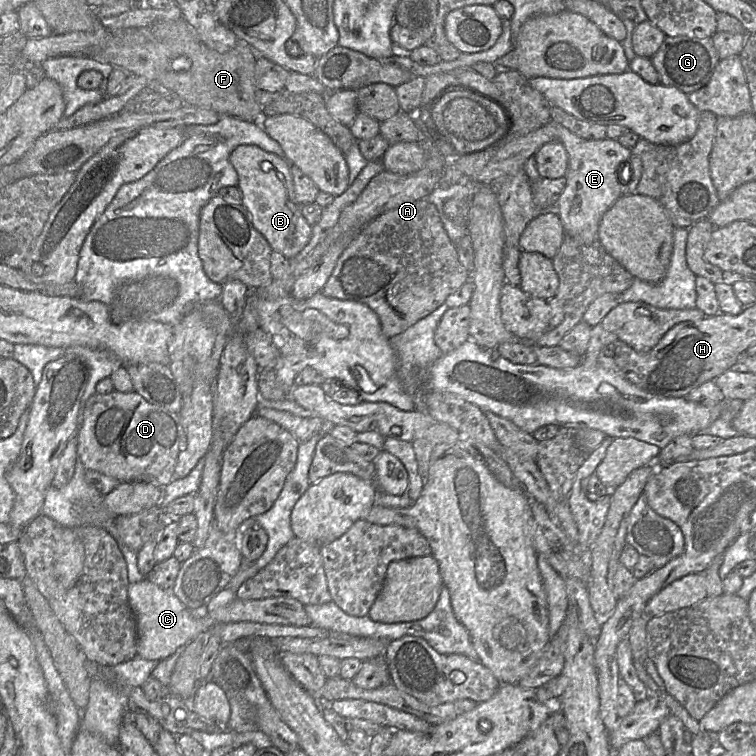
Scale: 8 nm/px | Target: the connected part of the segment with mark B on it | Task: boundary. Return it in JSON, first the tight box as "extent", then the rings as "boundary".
{"extent":[230,144,312,259],"boundary":[[[248,144],[236,147],[230,155],[230,162],[238,174],[237,187],[242,193],[241,203],[251,214],[253,226],[274,251],[292,259],[309,242],[312,225],[303,217],[300,205],[294,202],[290,163],[284,157]]]}

